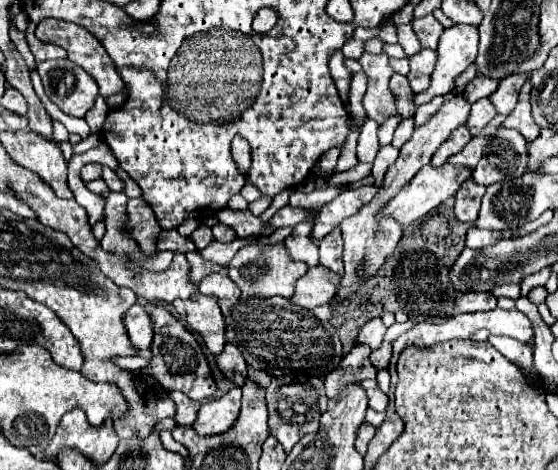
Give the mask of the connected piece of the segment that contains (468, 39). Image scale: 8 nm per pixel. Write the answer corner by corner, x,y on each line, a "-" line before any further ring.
451,26
443,30
437,46
437,66
431,74
431,84
425,92
413,96
413,104
421,106
435,96
445,96
453,88
453,80
475,62
479,44
477,26

